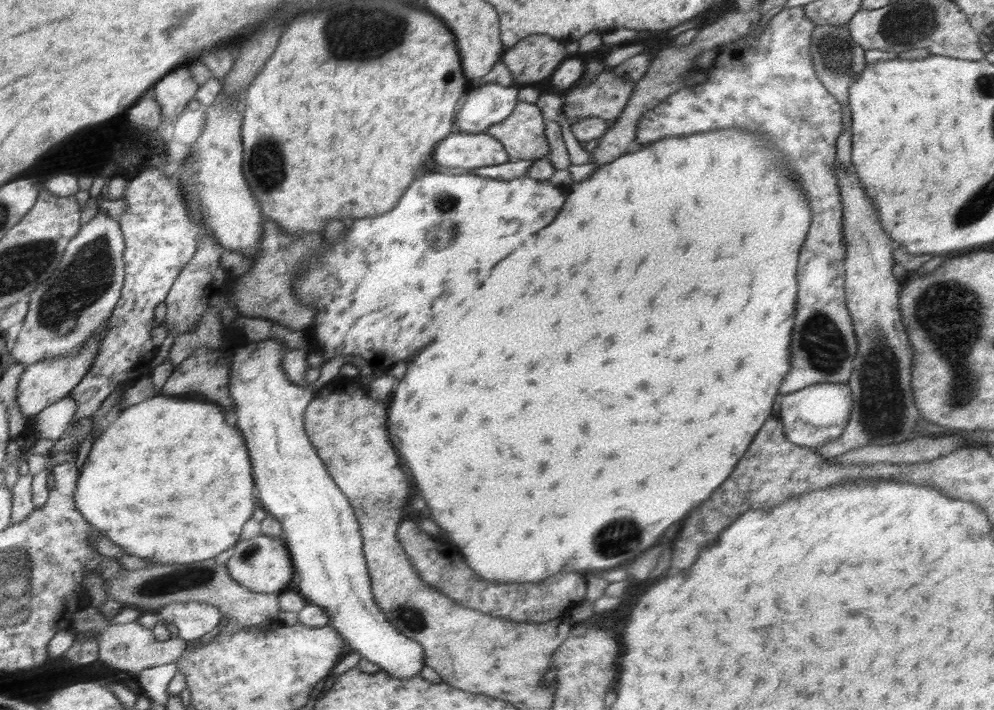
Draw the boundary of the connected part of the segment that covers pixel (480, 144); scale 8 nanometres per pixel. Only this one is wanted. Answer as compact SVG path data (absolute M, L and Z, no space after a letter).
M486 132L449 134L436 145L432 158L440 167L466 172L510 161L502 143Z

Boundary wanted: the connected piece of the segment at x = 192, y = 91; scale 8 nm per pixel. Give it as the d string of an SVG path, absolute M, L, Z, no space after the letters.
M180 65L174 72L170 72L155 86L156 102L160 103L160 114L165 124L174 121L187 110L187 106L194 101L200 86L192 78L190 68Z

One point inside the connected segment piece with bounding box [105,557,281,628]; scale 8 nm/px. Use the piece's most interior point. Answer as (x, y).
(149, 589)

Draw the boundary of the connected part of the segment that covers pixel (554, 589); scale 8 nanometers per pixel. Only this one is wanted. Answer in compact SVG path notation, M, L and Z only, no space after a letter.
M401 521L397 530L398 542L409 556L418 578L429 584L447 598L464 607L488 614L494 618L504 618L521 623L543 623L558 617L567 616L586 595L586 582L577 572L556 573L544 582L496 583L488 582L468 566L458 548L444 544L438 538L426 533L419 523Z

